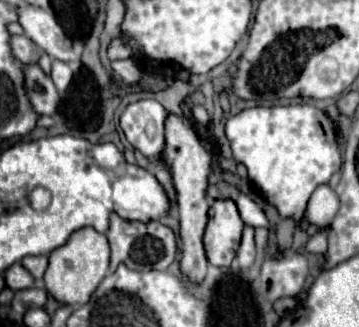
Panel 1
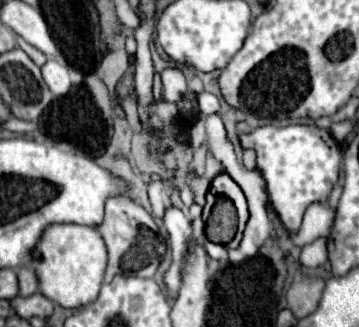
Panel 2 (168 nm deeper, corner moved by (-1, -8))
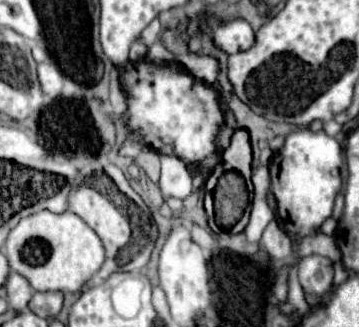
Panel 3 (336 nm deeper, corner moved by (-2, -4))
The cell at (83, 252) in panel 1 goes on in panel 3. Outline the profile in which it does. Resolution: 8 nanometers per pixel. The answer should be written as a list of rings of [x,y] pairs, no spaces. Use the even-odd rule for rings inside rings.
[[[42,210],[22,218],[10,230],[4,242],[4,254],[10,270],[22,274],[38,292],[76,292],[98,272],[104,262],[104,248],[98,234],[70,210],[62,214]]]

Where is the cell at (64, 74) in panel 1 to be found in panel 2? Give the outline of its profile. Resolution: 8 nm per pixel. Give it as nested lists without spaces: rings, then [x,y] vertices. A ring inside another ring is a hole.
[[[49,60],[43,68],[41,68],[41,74],[47,82],[47,86],[51,88],[51,92],[55,96],[65,96],[71,88],[71,80],[69,80],[69,72],[67,68],[63,68],[61,64],[57,64],[55,60]]]

